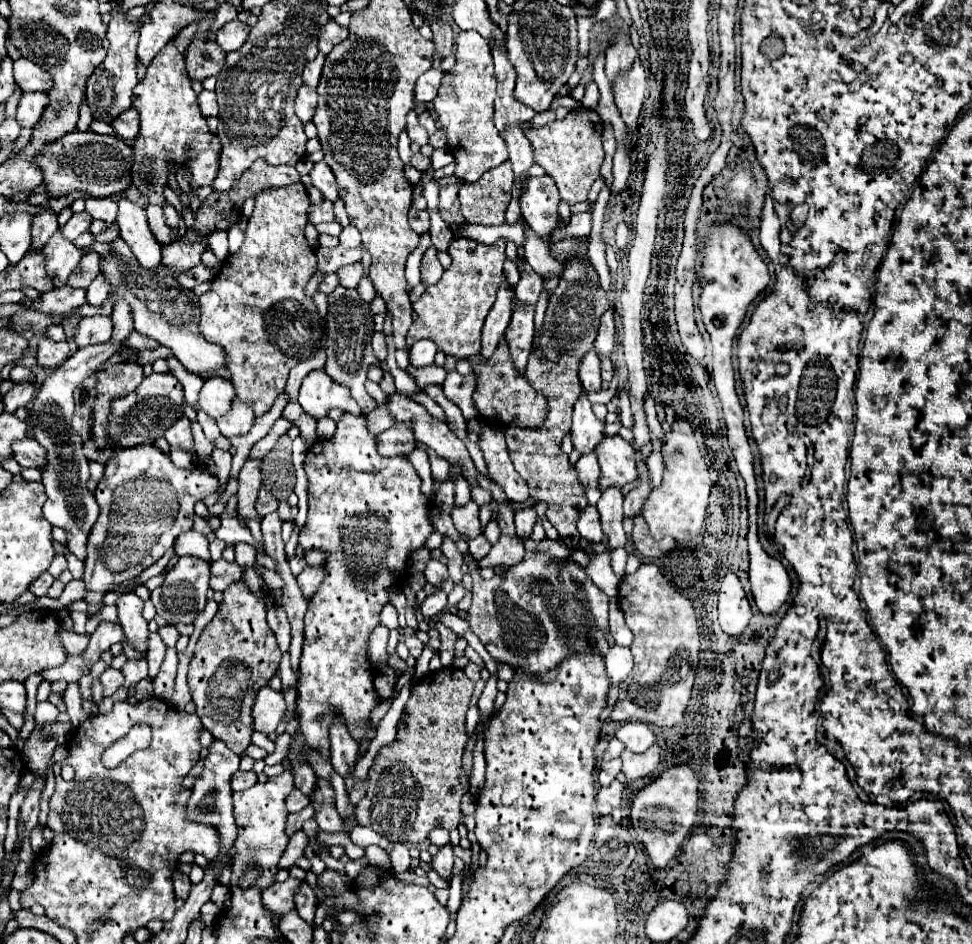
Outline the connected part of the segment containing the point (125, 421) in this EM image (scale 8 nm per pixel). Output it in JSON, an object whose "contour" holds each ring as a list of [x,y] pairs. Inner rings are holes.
{"contour":[[[148,374],[144,376],[138,390],[126,394],[124,398],[112,400],[112,410],[108,416],[108,438],[116,448],[130,448],[144,442],[154,442],[158,436],[164,436],[166,428],[182,416],[182,400],[184,390],[182,384],[174,376],[164,374]]]}

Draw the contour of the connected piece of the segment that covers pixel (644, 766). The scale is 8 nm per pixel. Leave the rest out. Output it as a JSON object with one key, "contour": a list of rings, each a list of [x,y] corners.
{"contour":[[[652,744],[646,752],[636,754],[630,750],[622,752],[622,772],[628,780],[638,780],[638,778],[646,778],[648,774],[652,774],[658,764],[660,764],[660,748],[658,744]]]}

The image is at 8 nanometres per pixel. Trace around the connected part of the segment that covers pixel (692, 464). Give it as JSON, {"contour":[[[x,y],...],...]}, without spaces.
{"contour":[[[676,414],[676,422],[672,424],[672,430],[664,434],[662,442],[664,442],[662,444],[664,478],[662,478],[662,484],[650,492],[642,508],[642,516],[650,526],[652,538],[660,540],[664,536],[670,536],[676,542],[690,542],[700,534],[704,526],[704,514],[706,514],[708,496],[712,488],[710,468],[704,460],[704,454],[698,446],[692,426],[680,414]]]}

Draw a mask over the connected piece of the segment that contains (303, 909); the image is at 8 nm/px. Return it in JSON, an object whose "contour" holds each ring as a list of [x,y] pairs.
{"contour":[[[302,880],[300,884],[300,890],[296,890],[296,912],[308,922],[312,924],[314,920],[314,912],[316,912],[316,894],[314,890]]]}

